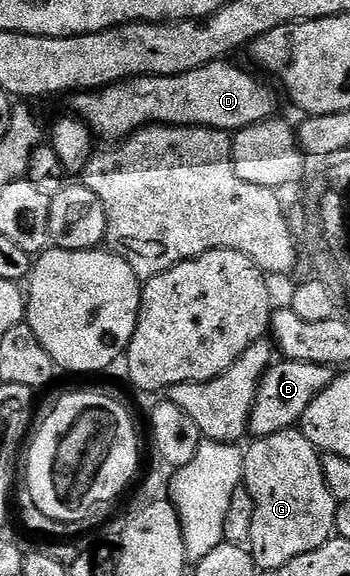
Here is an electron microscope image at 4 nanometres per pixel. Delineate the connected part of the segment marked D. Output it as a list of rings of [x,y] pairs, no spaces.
[[[215,60],[186,74],[138,76],[107,88],[78,92],[71,97],[71,111],[85,120],[104,142],[125,140],[139,128],[153,124],[171,124],[173,128],[219,128],[235,134],[252,124],[273,119],[277,115],[277,89],[232,63],[236,62]]]

